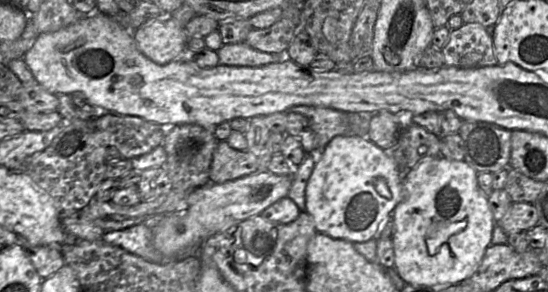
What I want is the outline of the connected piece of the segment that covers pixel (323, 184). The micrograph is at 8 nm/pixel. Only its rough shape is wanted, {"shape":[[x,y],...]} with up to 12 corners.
{"shape":[[335,136],[305,190],[318,233],[376,238],[404,199],[390,155]]}

